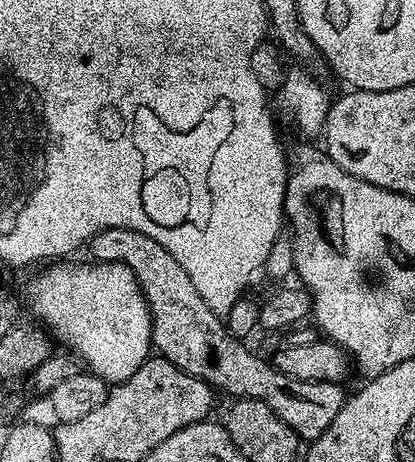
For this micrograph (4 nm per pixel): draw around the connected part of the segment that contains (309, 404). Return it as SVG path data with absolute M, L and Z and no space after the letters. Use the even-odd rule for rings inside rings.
M114 227L98 231L89 240L90 247L92 260L105 263L124 263L135 275L135 279L143 291L143 296L147 299L147 308L151 311L151 341L154 350L162 358L177 365L177 369L198 379L204 379L211 384L212 388L218 389L220 392L222 392L221 390L228 391L231 397L265 401L265 405L269 405L269 409L273 409L273 413L277 413L277 417L281 417L281 421L285 421L285 425L289 425L289 429L293 429L299 434L300 440L319 439L321 433L325 433L325 429L329 429L329 425L333 425L333 417L337 417L337 413L345 402L345 394L343 395L342 391L344 388L338 383L294 379L275 370L270 362L262 363L257 356L250 355L246 347L248 344L229 334L226 326L221 322L220 316L212 313L209 305L205 305L201 293L197 293L197 285L193 285L193 281L189 281L189 273L185 273L185 269L181 269L181 265L177 265L177 261L173 261L173 257L169 257L169 253L165 249L161 249L161 245L157 245L157 241L153 241L153 237L145 237L145 233L137 233L133 229Z

